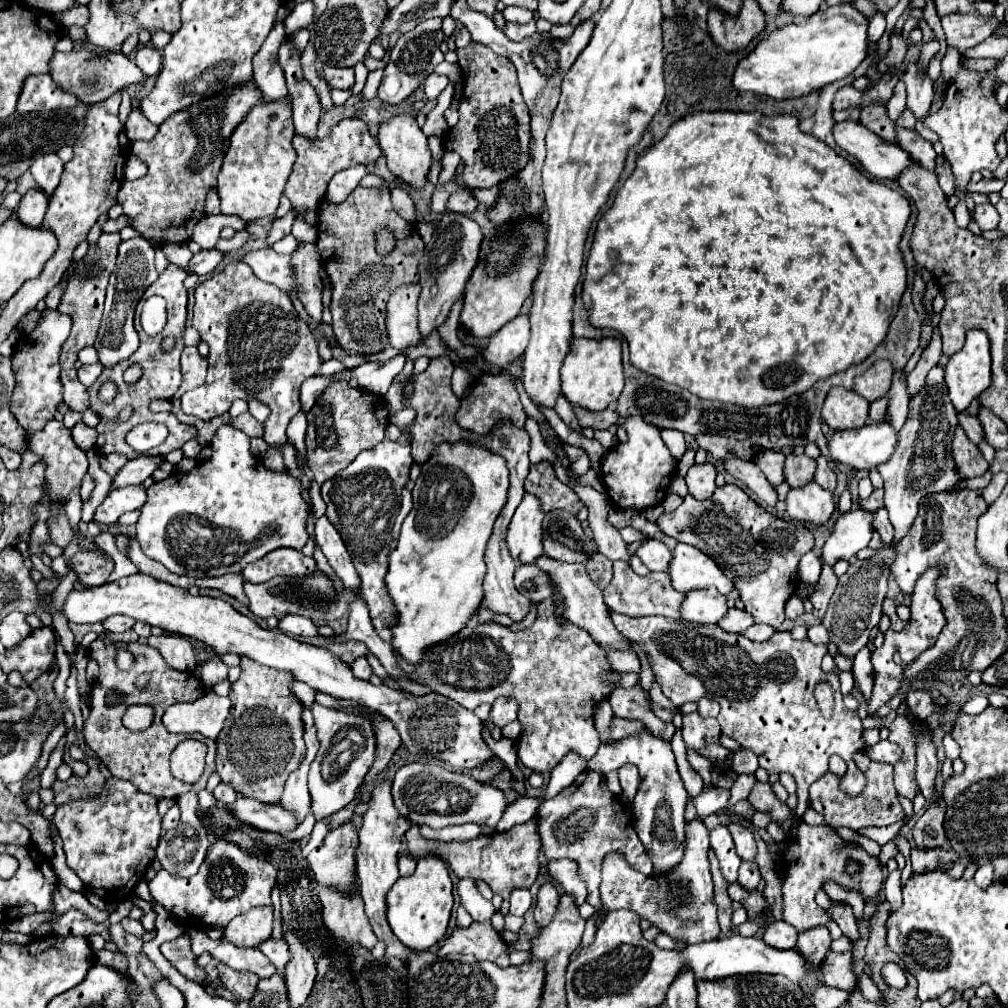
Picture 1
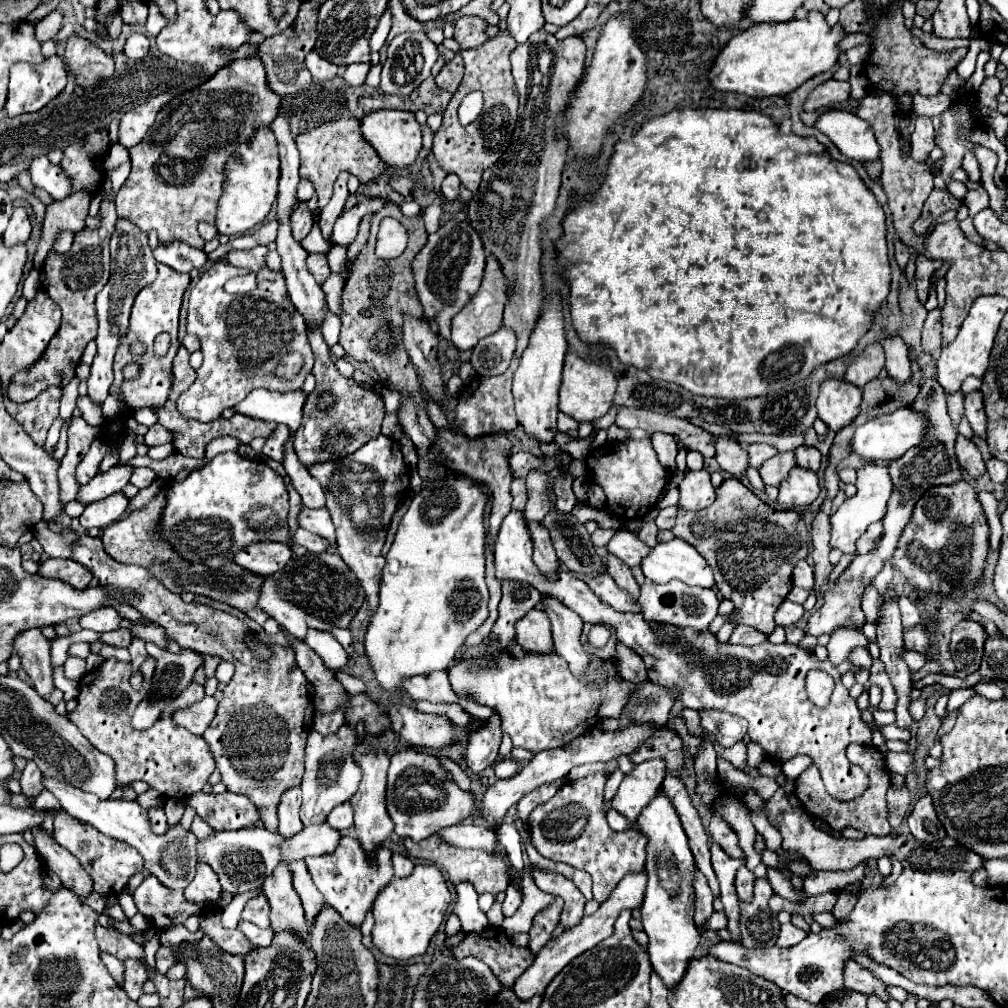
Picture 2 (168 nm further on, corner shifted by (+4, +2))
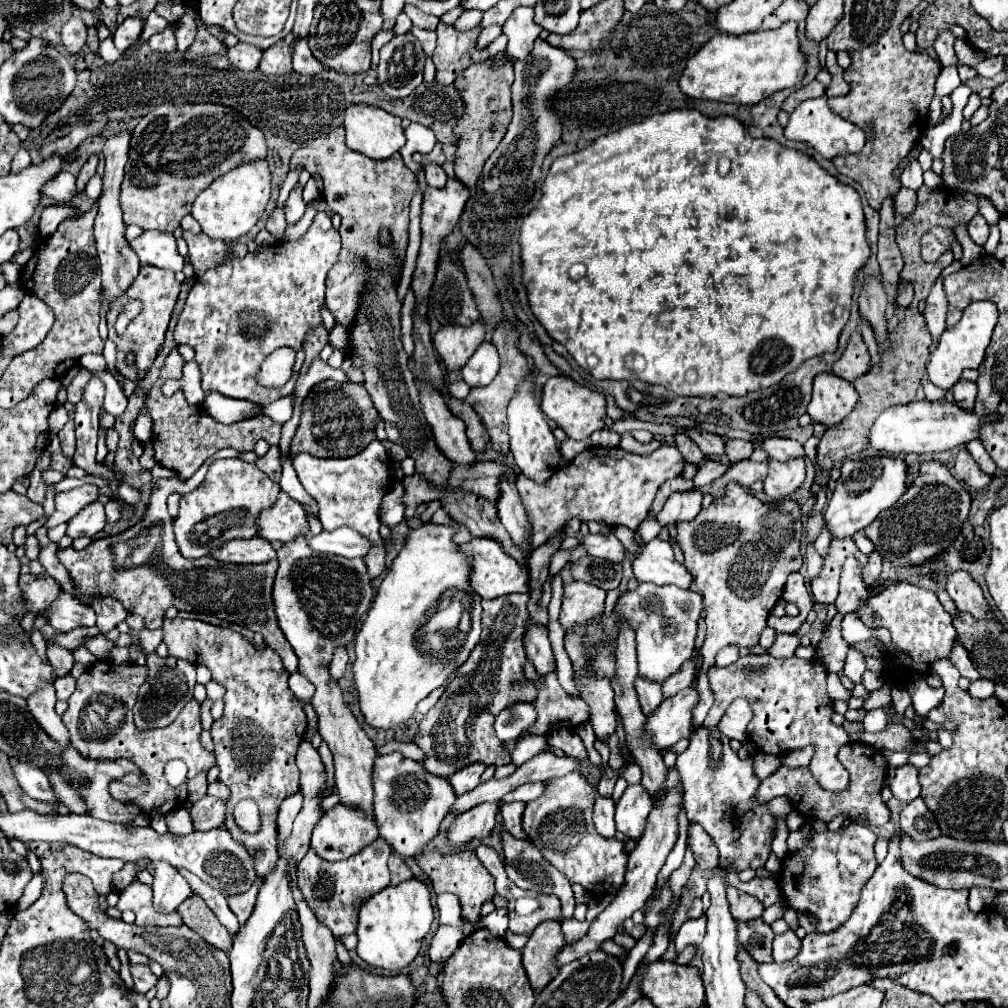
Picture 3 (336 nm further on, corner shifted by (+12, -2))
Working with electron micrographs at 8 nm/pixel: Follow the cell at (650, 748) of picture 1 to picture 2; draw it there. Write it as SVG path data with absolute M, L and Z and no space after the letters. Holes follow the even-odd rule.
M658 792L656 800L644 808L640 814L638 824L642 826L642 834L648 836L648 858L646 858L646 872L648 872L648 886L646 898L640 908L644 932L648 934L648 954L650 962L656 972L660 972L666 988L670 990L680 982L688 968L688 960L692 960L694 950L700 942L700 932L692 920L694 914L694 874L696 862L688 848L688 838L680 828L680 820L672 802Z

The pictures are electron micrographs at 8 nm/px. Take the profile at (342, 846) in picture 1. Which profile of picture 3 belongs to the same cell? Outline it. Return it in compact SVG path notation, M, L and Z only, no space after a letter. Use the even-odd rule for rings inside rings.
M376 838L368 848L362 848L356 856L344 862L326 862L318 858L312 850L298 864L298 886L304 894L306 904L314 910L318 920L328 926L336 936L346 936L356 932L358 910L374 892L380 892L390 884L388 872L388 856L390 846L384 838Z

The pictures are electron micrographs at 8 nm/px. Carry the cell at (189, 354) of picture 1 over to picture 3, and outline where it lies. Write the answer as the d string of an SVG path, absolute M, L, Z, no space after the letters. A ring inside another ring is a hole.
M174 348L168 354L168 358L160 370L160 378L156 380L156 384L152 386L152 390L148 392L146 402L144 402L144 406L152 418L152 424L154 424L152 426L152 446L156 452L154 458L160 466L174 470L182 476L182 480L188 480L214 452L218 452L222 448L234 448L238 452L246 452L246 450L252 450L256 440L260 440L260 438L266 440L268 444L280 442L282 424L274 422L268 416L256 416L256 418L248 418L248 420L226 426L226 424L216 422L212 416L208 416L208 412L202 406L188 406L182 390L178 390L170 398L164 396L160 386L168 378L180 380L182 378L182 366L184 366L184 360L178 354L178 350Z

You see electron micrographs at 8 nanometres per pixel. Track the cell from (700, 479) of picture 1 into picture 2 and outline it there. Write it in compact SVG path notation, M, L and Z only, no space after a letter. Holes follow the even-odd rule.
M706 470L686 474L678 490L680 490L678 508L702 510L714 502L714 486L710 484L710 474Z

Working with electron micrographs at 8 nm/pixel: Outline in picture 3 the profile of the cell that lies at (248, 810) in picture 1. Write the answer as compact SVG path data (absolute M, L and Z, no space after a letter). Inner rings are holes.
M204 796L190 804L190 816L196 830L216 830L226 820L226 802L214 796Z

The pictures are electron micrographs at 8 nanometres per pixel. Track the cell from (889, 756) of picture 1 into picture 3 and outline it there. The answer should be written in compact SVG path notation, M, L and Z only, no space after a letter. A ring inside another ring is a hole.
M912 764L900 766L896 768L896 776L890 784L890 790L894 794L894 798L898 798L900 802L912 802L914 798L920 796L920 784L918 784L918 768L914 768Z

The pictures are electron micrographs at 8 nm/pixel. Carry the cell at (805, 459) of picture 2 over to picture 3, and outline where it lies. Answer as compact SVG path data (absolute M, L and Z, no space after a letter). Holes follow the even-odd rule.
M768 438L762 448L768 452L768 458L784 462L784 460L792 460L792 458L804 458L804 448L800 442L796 440L788 440L788 438Z

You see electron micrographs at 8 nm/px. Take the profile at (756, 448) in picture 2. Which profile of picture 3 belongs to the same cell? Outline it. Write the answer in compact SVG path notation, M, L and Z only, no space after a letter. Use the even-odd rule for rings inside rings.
M728 440L726 442L726 456L732 464L740 460L748 460L754 452L754 444L750 440Z

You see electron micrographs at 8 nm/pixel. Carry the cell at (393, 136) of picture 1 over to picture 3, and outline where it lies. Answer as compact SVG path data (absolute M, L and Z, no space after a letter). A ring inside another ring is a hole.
M374 106L346 108L344 128L348 148L372 160L388 160L406 144L400 118Z

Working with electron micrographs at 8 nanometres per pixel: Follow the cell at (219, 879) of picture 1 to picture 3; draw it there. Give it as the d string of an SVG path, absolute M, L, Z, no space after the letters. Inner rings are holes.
M134 880L124 892L120 892L120 900L116 908L120 912L132 910L136 914L138 926L180 926L182 924L178 912L170 912L170 914L154 912L150 886L138 880Z

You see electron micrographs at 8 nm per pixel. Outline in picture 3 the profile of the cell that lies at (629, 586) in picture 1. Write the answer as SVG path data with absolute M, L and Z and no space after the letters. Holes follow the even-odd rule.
M572 582L564 586L564 600L560 612L560 624L568 630L576 624L584 624L604 612L606 592L586 582Z

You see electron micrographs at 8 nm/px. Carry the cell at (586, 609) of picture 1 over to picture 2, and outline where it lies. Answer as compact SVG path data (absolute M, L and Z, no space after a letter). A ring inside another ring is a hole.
M616 644L616 650L618 650L618 660L620 660L618 666L620 666L622 678L634 684L646 682L648 674L646 674L644 660L640 660L640 656L636 656L636 652L630 652L630 648L624 644Z

